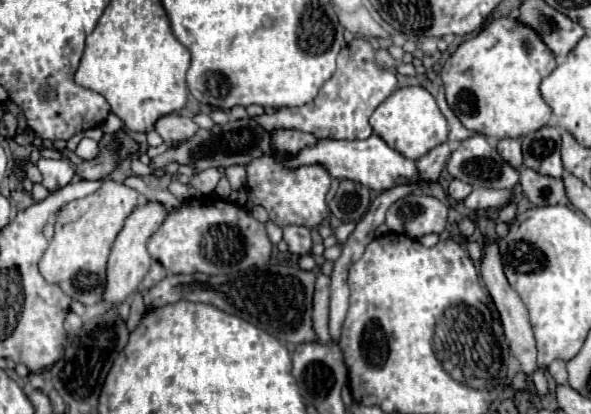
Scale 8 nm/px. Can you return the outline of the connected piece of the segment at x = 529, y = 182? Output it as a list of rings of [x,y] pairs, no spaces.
[[[523,169],[519,173],[519,183],[523,187],[525,197],[535,205],[535,207],[547,207],[547,205],[557,205],[565,199],[565,183],[563,179],[547,177],[541,175],[533,169]]]

